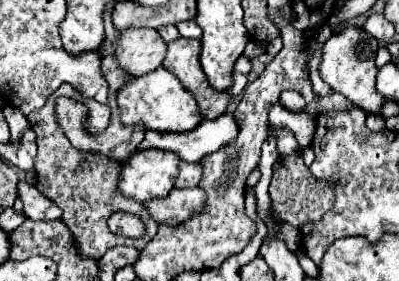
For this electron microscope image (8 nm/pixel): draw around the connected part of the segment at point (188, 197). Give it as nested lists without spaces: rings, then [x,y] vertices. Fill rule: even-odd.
[[[201,187],[193,189],[173,189],[163,199],[153,199],[151,203],[143,203],[147,211],[163,225],[179,225],[191,219],[197,213],[203,213],[207,205],[207,193]]]

